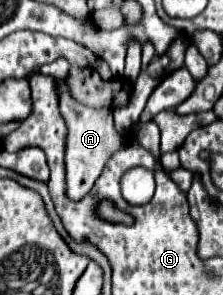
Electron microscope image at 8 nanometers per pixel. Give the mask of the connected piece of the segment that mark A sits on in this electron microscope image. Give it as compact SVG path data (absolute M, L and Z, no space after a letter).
M58 58L52 64L44 64L40 68L42 74L50 74L56 78L58 82L58 92L60 92L60 112L62 118L66 120L66 128L68 128L68 136L66 136L66 192L70 200L80 200L84 198L96 178L102 174L106 162L110 160L110 156L114 152L118 152L122 146L126 146L126 138L122 138L122 134L118 134L114 130L112 124L112 110L92 110L86 106L80 106L70 94L68 88L64 86L64 78L68 74L68 60L66 58Z

